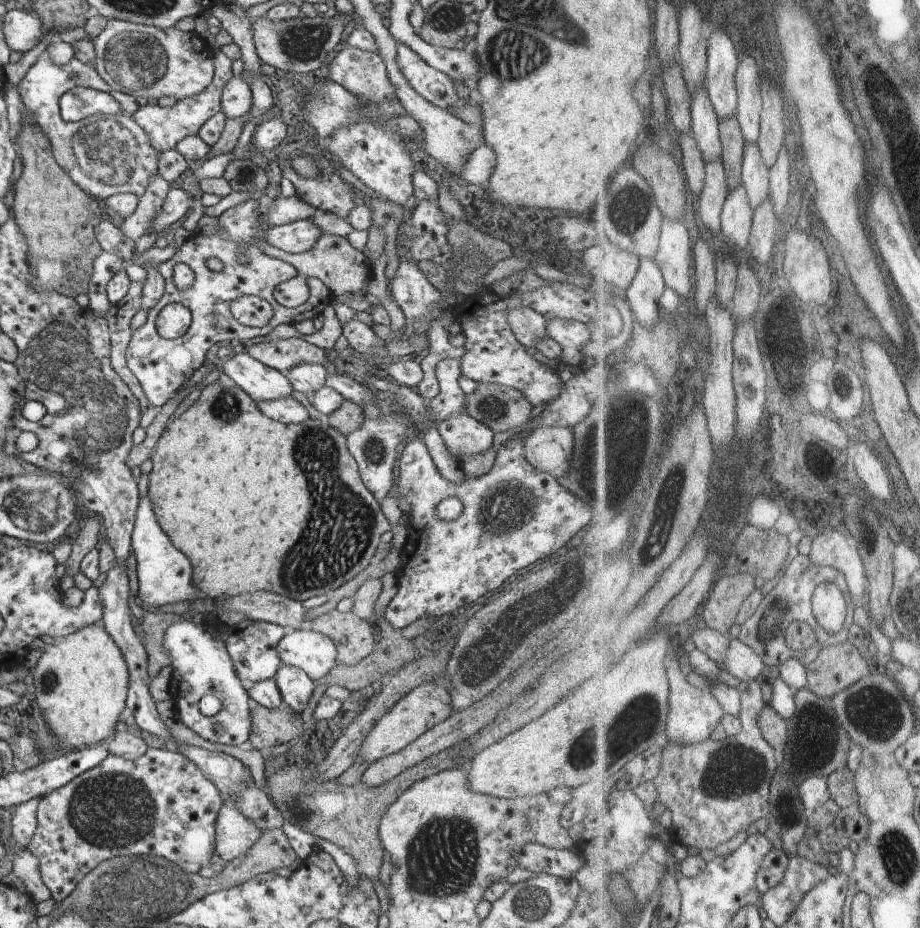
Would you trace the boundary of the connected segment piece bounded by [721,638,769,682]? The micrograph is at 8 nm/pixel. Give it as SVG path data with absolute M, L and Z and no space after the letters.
M741 638L734 639L729 650L728 660L722 668L734 673L743 681L751 682L760 678L768 663L754 646L746 644Z

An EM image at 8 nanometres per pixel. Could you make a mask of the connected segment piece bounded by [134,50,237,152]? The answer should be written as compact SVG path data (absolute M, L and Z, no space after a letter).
M216 50L213 55L213 67L215 75L212 82L197 95L180 99L172 107L160 106L159 103L147 104L136 111L136 122L148 133L151 145L157 151L174 149L183 138L196 135L209 118L221 111L222 89L237 73L237 62L230 60L224 52Z

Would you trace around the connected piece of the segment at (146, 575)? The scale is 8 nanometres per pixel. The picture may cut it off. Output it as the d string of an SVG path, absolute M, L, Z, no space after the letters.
M148 496L139 499L135 514L133 533L131 534L131 549L134 551L137 562L139 582L138 598L148 606L154 606L163 612L160 607L174 602L191 602L198 599L197 588L193 584L193 566L191 560L180 552L159 527L151 500Z

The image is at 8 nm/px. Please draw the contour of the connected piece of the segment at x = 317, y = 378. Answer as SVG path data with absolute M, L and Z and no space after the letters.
M302 363L290 369L285 375L291 382L293 390L310 398L326 385L327 376L332 370L324 364Z

